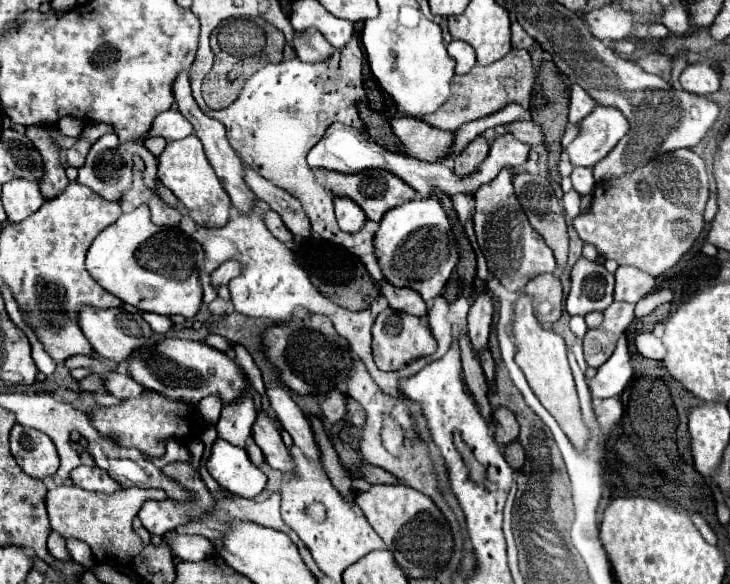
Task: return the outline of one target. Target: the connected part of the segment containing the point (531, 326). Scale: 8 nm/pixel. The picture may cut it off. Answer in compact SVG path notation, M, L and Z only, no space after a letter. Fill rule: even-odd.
M518 292L518 300L514 304L514 336L518 342L518 352L516 352L516 364L522 368L530 388L542 402L542 406L558 420L560 428L572 442L576 450L584 450L586 442L590 438L590 430L582 422L582 412L578 404L578 394L572 378L572 370L566 358L566 344L564 338L552 330L544 330L540 322L534 316L532 310L532 300L524 292Z

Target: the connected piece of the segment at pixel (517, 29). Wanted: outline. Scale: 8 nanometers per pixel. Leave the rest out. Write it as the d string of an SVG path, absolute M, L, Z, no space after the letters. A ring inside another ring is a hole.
M512 22L512 46L514 46L514 48L526 48L526 50L528 50L534 42L536 42L536 40L530 38L518 22Z

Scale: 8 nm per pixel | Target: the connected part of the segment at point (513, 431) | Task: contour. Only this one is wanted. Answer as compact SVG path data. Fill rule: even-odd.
M496 408L494 410L494 438L498 444L510 444L518 438L518 422L514 418L514 414L508 408Z

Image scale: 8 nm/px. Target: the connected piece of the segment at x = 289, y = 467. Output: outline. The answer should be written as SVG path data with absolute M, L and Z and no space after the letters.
M264 410L258 412L258 420L252 428L252 436L254 436L254 442L260 446L260 450L264 452L266 462L272 468L280 470L286 476L296 472L296 466L290 458L290 450L284 446L278 428L274 426L274 422L268 418L268 414Z

